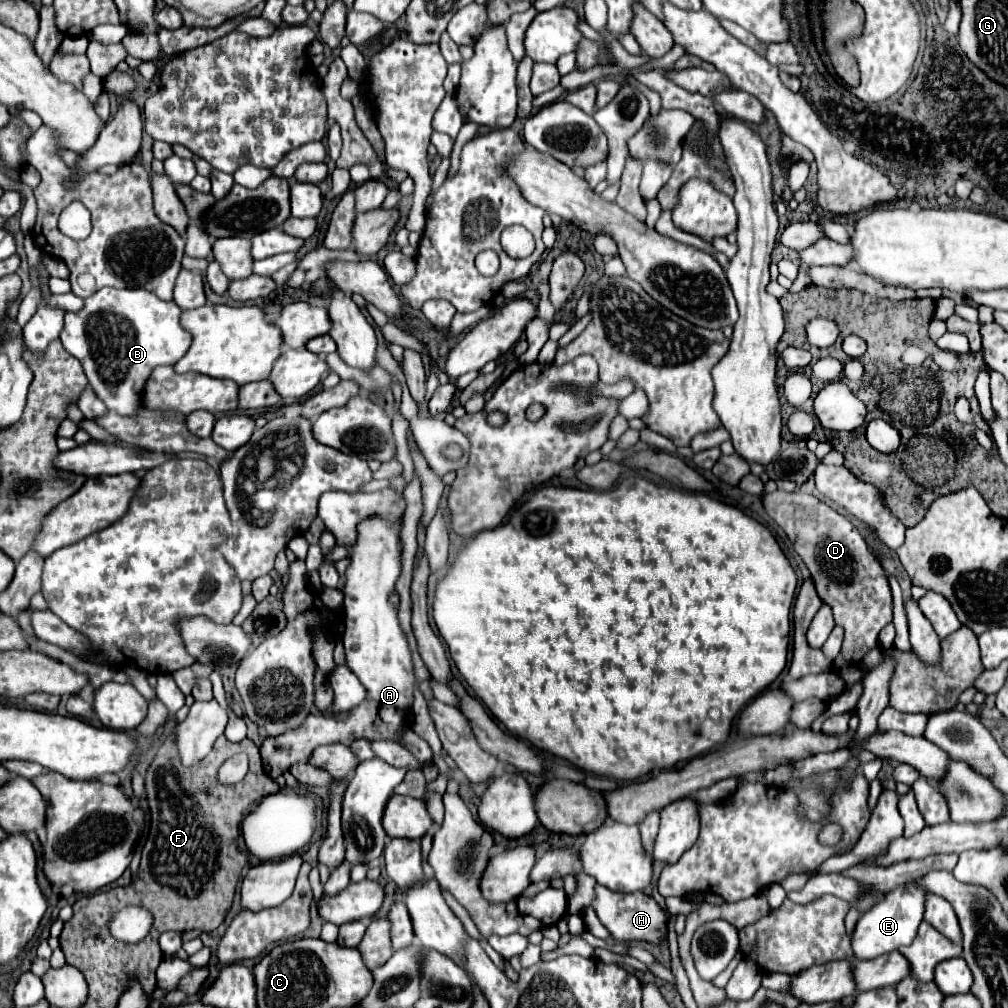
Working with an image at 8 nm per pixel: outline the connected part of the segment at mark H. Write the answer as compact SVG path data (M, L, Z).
M597 885L597 899L593 901L593 909L597 917L607 927L607 931L619 941L647 941L657 943L665 931L665 911L657 905L657 901L643 891L633 893L617 893L603 885Z

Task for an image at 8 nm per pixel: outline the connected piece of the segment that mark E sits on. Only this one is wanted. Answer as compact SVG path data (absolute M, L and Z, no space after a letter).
M915 883L895 887L891 893L887 893L885 901L875 903L875 907L871 907L871 911L865 911L859 917L859 921L851 933L853 955L857 959L875 959L875 957L895 951L903 945L911 945L917 935L917 927L923 921L923 903L925 903L925 893L919 891Z

